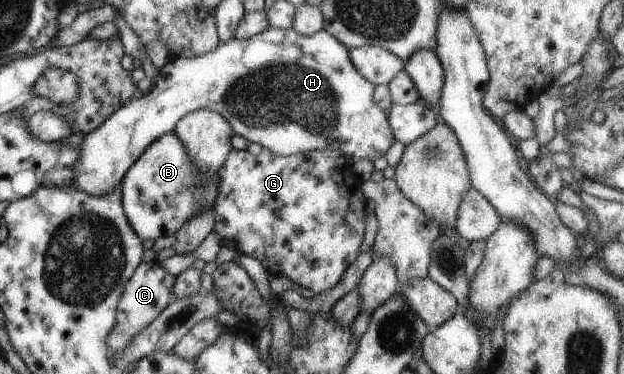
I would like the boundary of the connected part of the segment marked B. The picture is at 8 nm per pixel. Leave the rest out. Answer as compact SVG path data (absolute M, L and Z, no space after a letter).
M173 131L164 133L148 144L120 179L122 211L128 225L142 241L168 237L194 215L212 208L218 191L216 180L217 175L206 179L192 167L184 145Z

